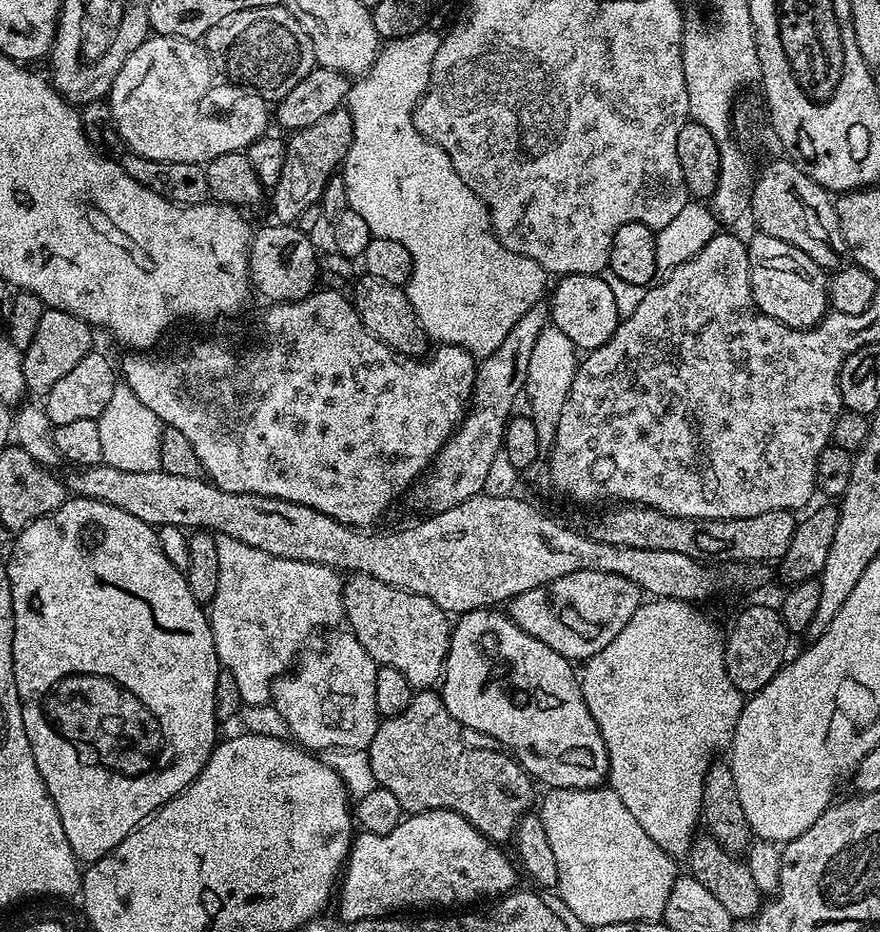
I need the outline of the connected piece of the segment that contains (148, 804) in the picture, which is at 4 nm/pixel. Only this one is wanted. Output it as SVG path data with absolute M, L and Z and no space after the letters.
M72 496L65 499L64 504L58 506L58 510L54 510L50 515L38 518L26 525L16 536L15 540L11 541L10 548L12 548L12 557L7 557L6 563L8 566L10 594L12 595L12 609L14 610L14 646L12 647L12 657L14 658L14 682L16 683L18 698L22 706L22 726L26 730L26 738L32 747L34 762L38 762L38 774L42 774L42 782L46 782L46 790L50 794L50 798L62 818L62 830L66 830L66 842L70 842L70 850L74 850L77 860L83 862L85 865L90 865L98 858L110 854L110 850L114 850L114 846L118 846L118 842L125 840L136 827L144 823L148 817L154 815L162 805L174 799L182 789L187 788L190 782L194 782L194 778L198 778L198 774L206 766L213 748L218 743L218 735L216 736L218 721L216 719L216 707L214 706L214 686L218 686L218 674L222 669L220 667L220 659L216 653L216 647L214 646L210 616L200 603L196 601L194 594L190 594L187 575L181 569L176 568L174 562L170 562L170 558L166 558L166 554L162 554L159 531L153 525L142 522L142 518L134 518L134 514L126 514L126 510L118 510L118 506L110 506L106 502L98 502L85 496Z

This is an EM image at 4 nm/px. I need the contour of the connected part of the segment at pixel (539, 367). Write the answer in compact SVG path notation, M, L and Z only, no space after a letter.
M554 326L546 327L538 334L538 342L534 342L534 351L530 353L530 366L526 370L526 382L523 395L528 396L527 411L534 422L534 430L538 430L538 442L541 449L551 449L556 431L558 418L562 414L562 406L566 402L566 394L570 394L570 382L574 382L578 349L562 330Z

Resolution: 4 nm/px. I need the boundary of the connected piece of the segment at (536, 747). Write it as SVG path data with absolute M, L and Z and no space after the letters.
M479 608L473 612L463 613L460 620L451 625L448 638L448 655L444 658L444 675L442 677L442 695L446 710L450 710L452 717L465 729L473 728L476 732L481 732L484 736L489 736L501 749L507 750L514 757L517 764L532 777L533 781L544 783L548 788L599 788L608 778L608 751L606 742L582 698L578 672L573 661L568 660L558 650L550 650L546 642L538 642L526 630L518 627L514 621L509 620L503 611L493 610L492 608Z

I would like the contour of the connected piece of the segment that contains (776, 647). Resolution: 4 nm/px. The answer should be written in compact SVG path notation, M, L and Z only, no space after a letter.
M752 604L744 608L736 616L732 629L727 629L724 640L724 661L726 674L730 674L730 682L740 692L755 694L774 678L774 674L785 663L784 651L788 648L790 633L784 619L775 607L767 608L764 604Z

